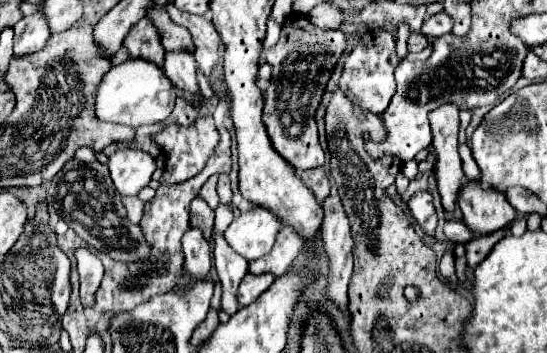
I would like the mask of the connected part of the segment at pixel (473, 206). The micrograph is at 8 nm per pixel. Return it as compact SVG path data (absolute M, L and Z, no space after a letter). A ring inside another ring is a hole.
M466 183L458 197L458 207L466 227L474 235L490 235L516 219L516 211L504 199L504 193L484 191L478 183Z

